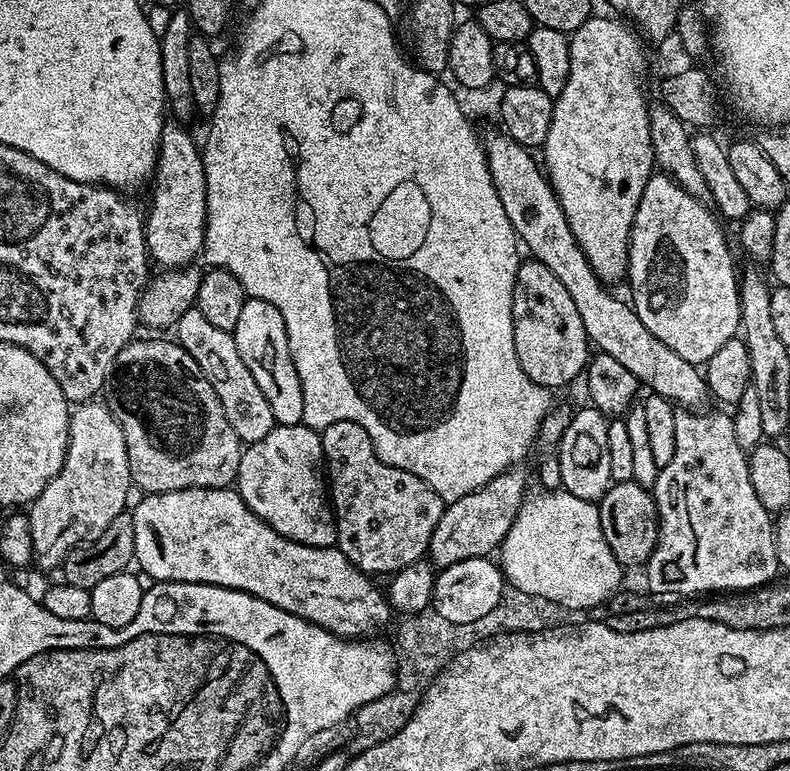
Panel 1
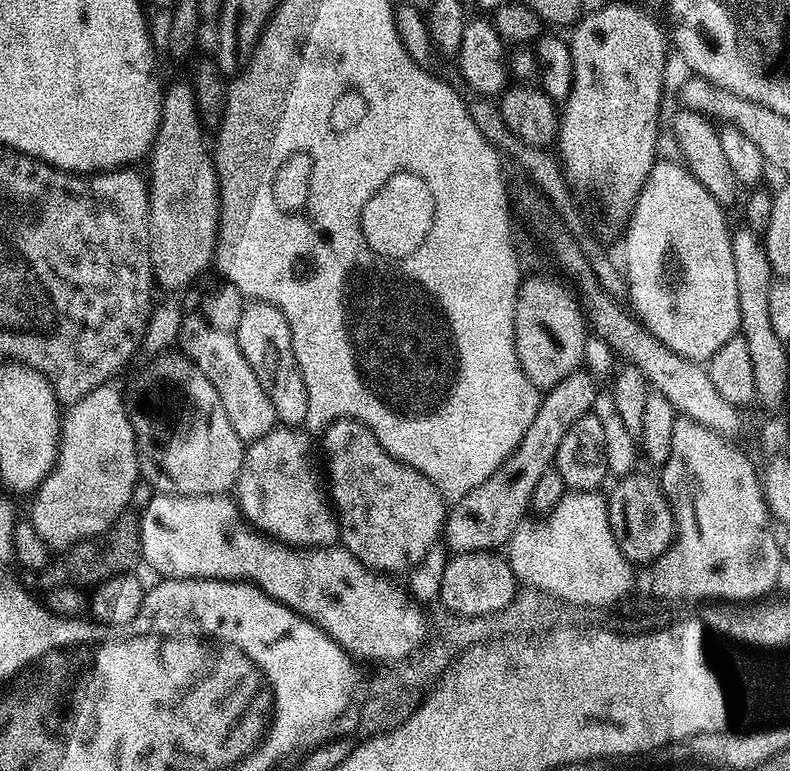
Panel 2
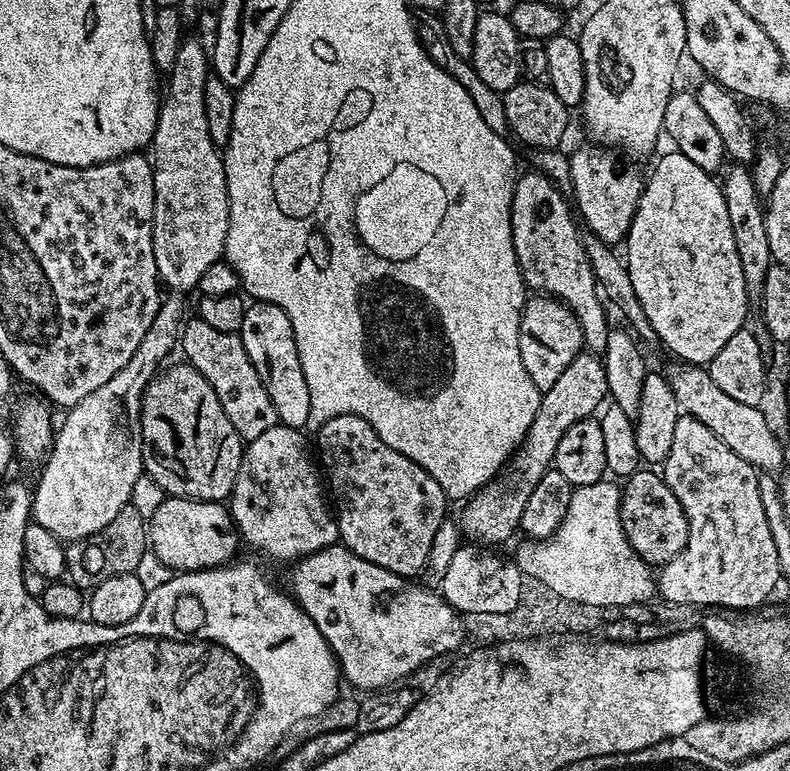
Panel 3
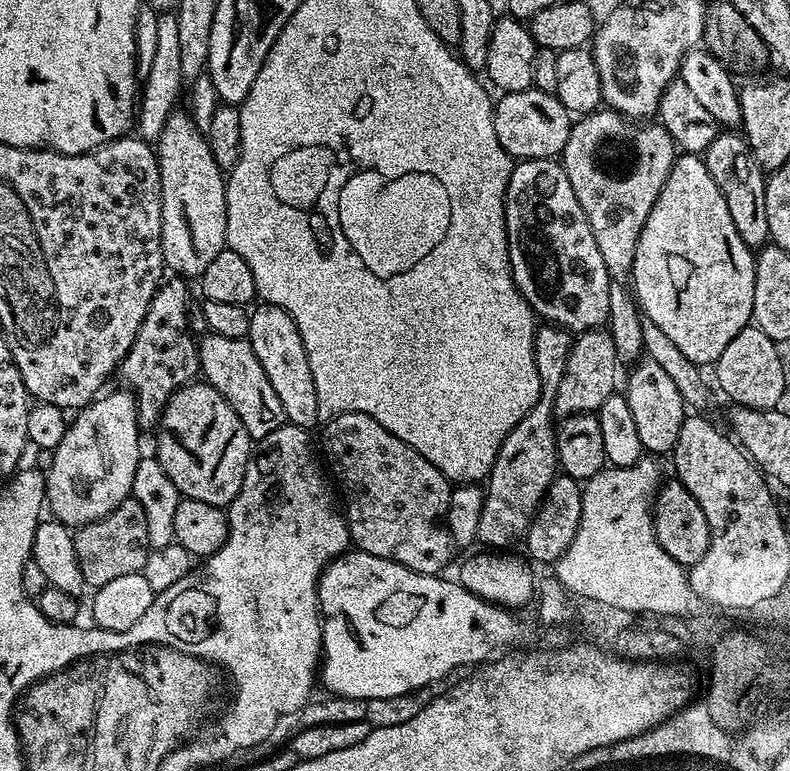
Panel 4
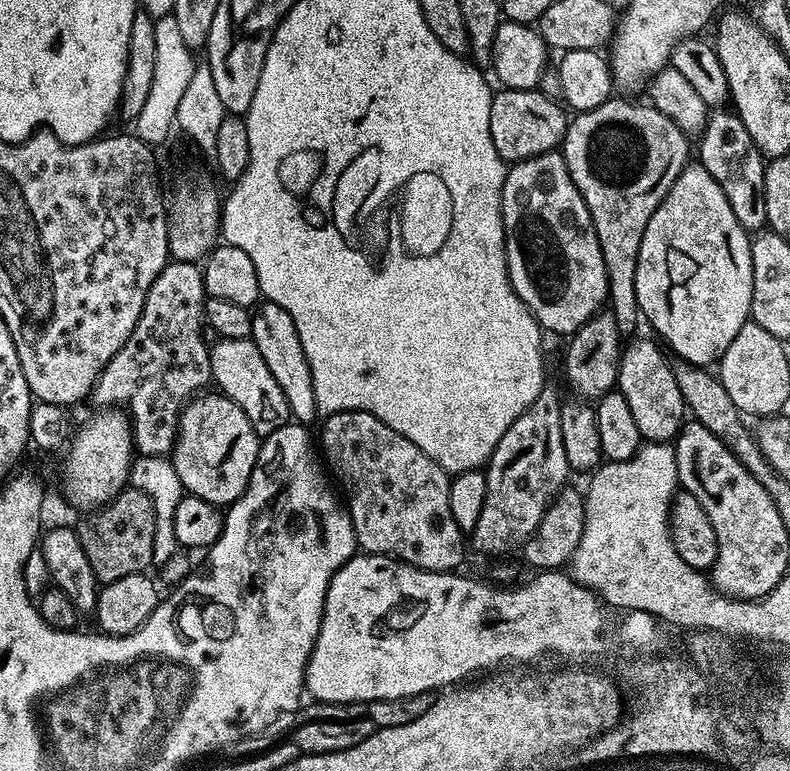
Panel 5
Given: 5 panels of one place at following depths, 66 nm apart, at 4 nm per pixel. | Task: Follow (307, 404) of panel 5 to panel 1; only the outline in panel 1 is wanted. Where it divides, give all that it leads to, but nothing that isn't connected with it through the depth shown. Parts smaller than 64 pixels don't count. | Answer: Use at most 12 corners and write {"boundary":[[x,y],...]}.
{"boundary":[[245,299],[238,354],[276,423],[304,419],[286,322]]}

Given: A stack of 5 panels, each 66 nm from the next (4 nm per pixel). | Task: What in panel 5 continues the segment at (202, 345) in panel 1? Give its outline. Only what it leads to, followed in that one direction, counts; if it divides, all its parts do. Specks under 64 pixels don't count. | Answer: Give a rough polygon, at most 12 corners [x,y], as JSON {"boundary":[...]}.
{"boundary":[[217,339],[219,391],[257,436],[289,423],[282,386],[247,340]]}

